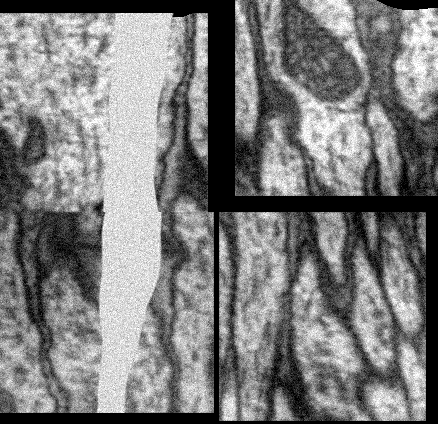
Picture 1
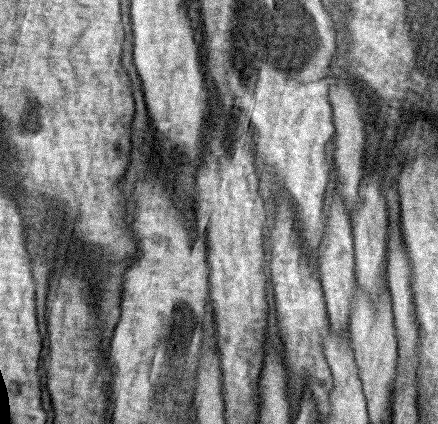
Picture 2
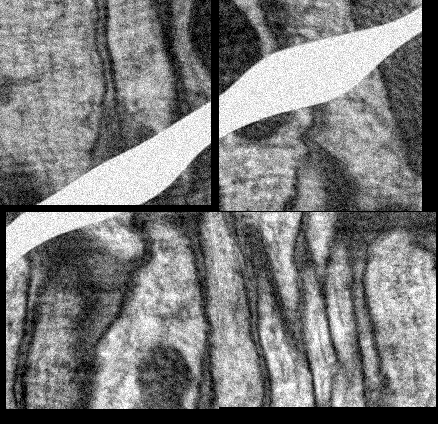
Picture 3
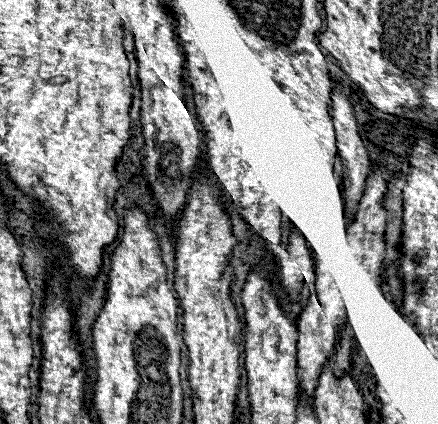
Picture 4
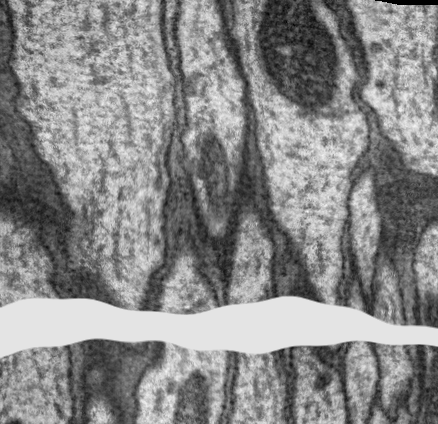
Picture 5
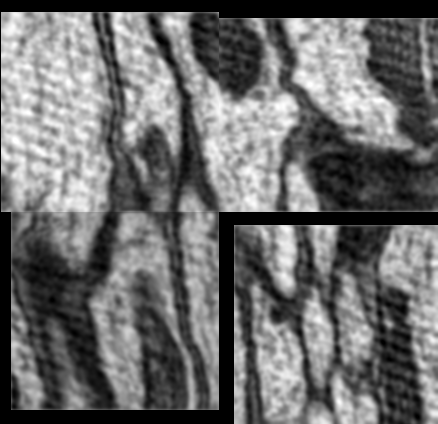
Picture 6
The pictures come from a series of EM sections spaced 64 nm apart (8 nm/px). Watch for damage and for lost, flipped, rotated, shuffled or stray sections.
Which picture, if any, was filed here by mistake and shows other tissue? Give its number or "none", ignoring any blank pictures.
none

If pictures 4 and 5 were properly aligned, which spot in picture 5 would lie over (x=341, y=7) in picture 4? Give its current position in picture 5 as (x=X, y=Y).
(x=390, y=58)

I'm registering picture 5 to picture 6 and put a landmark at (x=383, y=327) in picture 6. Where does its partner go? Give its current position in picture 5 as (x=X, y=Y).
(x=423, y=359)

